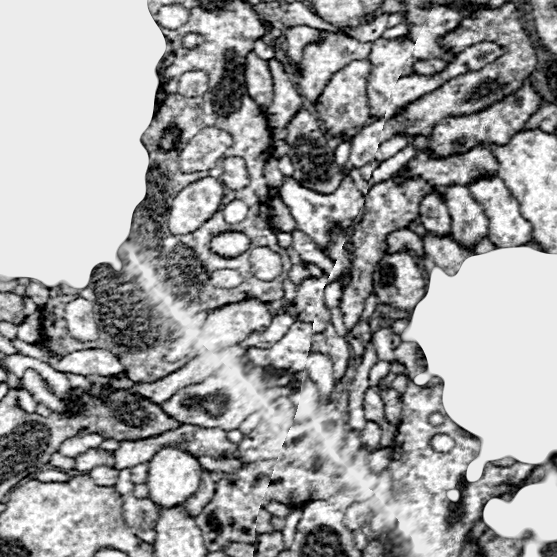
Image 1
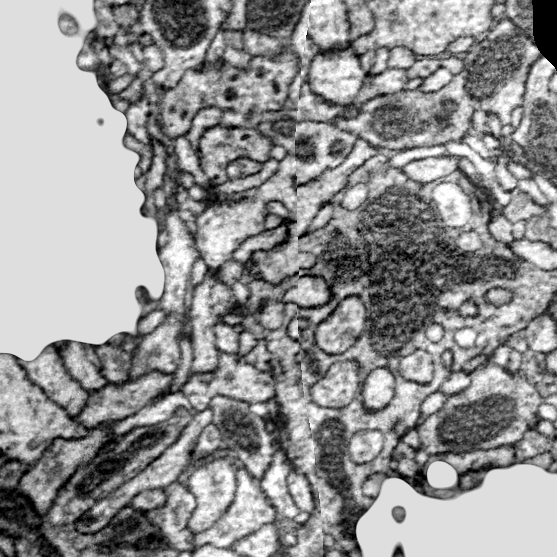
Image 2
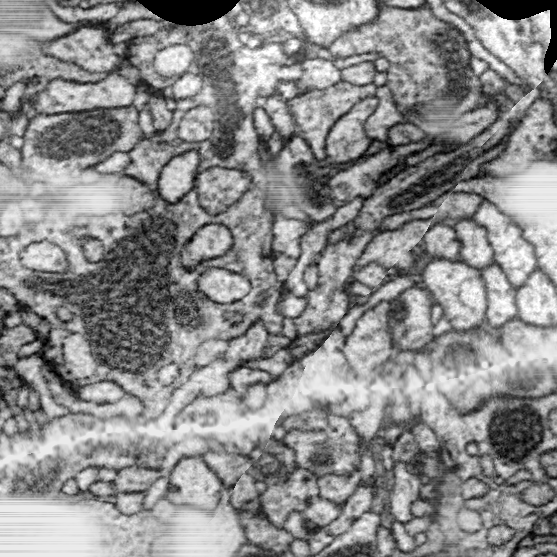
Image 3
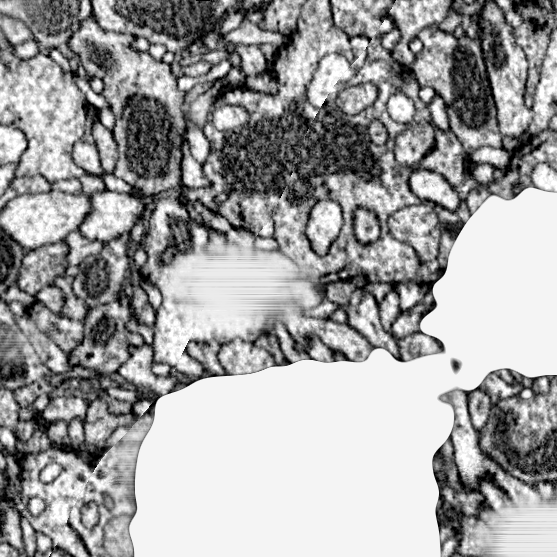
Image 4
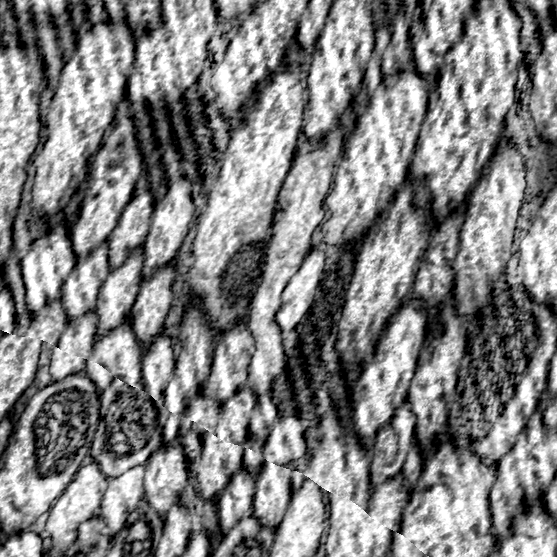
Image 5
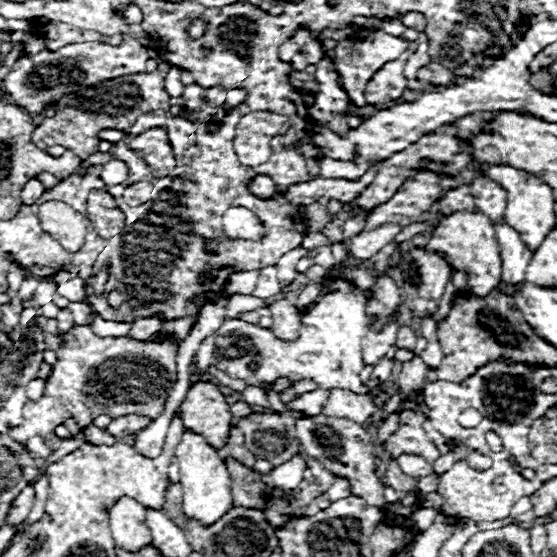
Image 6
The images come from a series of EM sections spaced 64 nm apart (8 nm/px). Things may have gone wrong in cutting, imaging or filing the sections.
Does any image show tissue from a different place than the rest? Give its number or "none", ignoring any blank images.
5

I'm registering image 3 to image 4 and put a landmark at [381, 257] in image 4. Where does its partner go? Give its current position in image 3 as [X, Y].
[249, 226]

